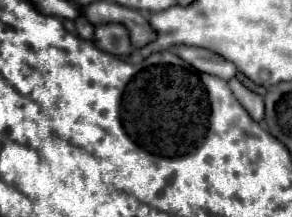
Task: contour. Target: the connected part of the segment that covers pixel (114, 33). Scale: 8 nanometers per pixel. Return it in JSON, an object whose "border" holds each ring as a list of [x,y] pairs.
{"border":[[[99,25],[99,27],[95,27],[93,39],[99,45],[99,49],[105,49],[105,51],[119,55],[119,57],[137,51],[131,47],[127,29],[123,25]]]}

